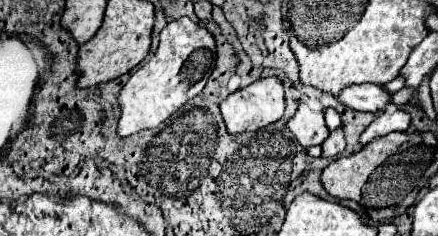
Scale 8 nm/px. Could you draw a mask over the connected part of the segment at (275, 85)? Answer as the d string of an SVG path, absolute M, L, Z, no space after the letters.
M275 77L259 79L251 83L249 87L231 93L223 103L221 103L221 115L227 127L227 133L239 135L245 131L259 131L283 117L285 111L285 95L283 95L283 83Z

